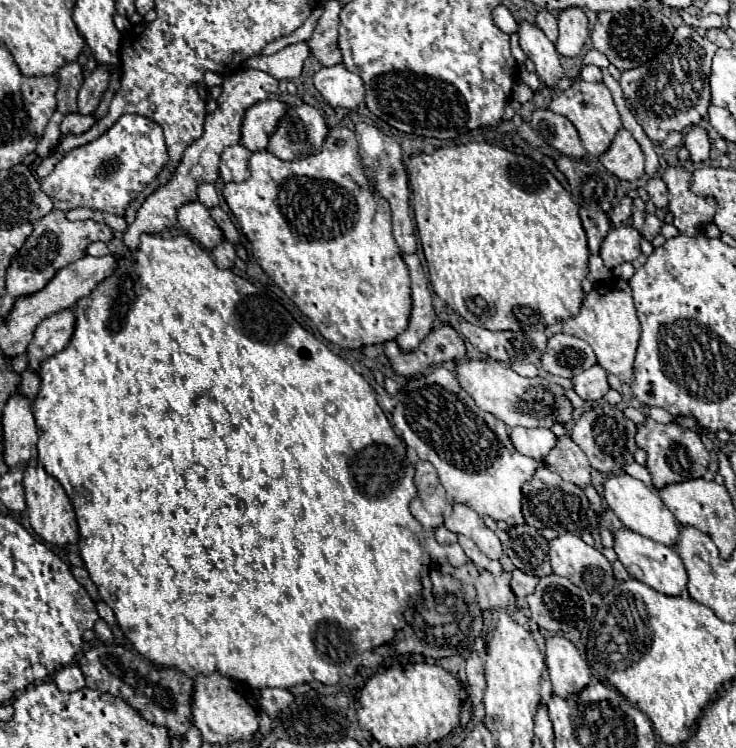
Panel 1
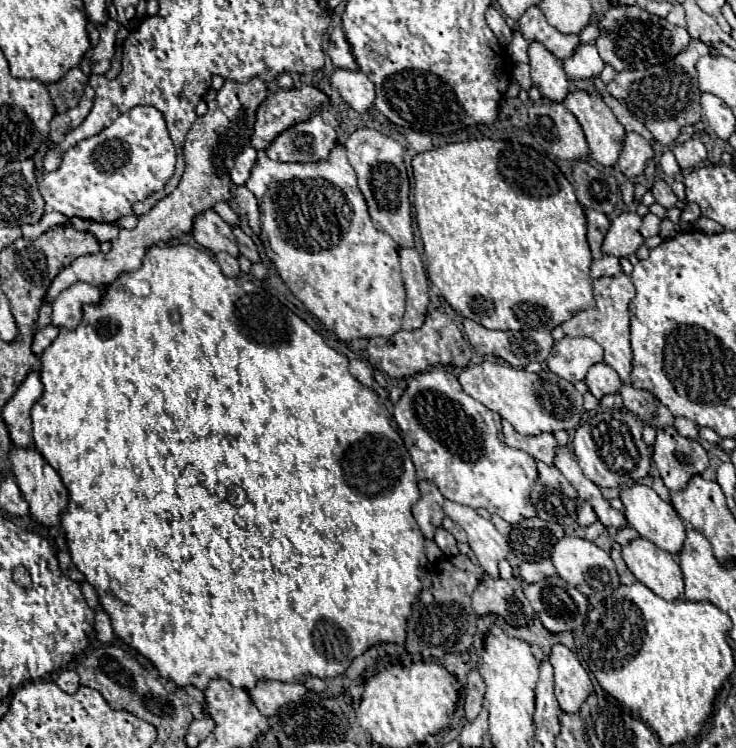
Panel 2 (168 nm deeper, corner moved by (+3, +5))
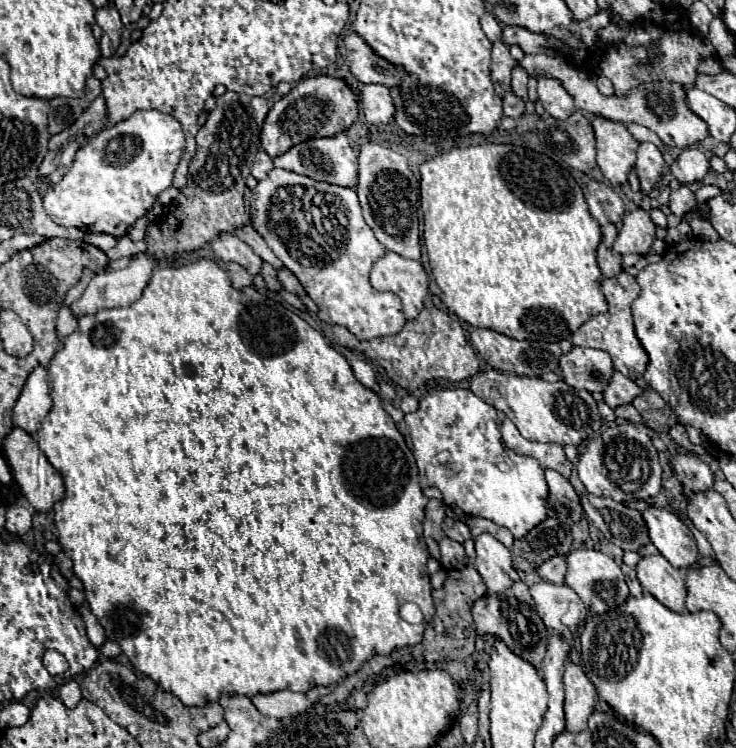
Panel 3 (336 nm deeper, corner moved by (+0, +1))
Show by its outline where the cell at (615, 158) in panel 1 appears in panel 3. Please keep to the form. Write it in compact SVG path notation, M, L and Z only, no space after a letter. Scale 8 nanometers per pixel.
M642 142L640 148L638 148L638 160L634 164L642 190L652 190L654 188L654 184L662 176L662 166L664 166L662 152L654 144Z

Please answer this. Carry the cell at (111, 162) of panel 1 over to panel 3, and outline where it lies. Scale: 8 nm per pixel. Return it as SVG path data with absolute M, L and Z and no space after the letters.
M136 110L130 118L118 122L116 126L100 130L96 136L92 136L92 142L76 152L70 172L58 184L52 184L44 194L46 214L56 224L66 228L74 226L84 232L106 232L120 238L128 232L136 218L146 214L158 194L172 186L172 176L182 152L184 134L176 118L158 110Z

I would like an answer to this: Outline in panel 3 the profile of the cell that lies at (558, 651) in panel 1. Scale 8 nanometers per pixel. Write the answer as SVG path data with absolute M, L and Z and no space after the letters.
M566 662L564 670L564 712L566 712L566 730L568 732L582 732L586 728L588 716L594 712L596 704L596 688L582 672L580 666Z

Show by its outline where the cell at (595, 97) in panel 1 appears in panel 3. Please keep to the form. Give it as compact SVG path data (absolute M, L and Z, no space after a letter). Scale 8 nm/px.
M594 116L592 128L596 134L596 162L600 172L612 186L624 184L636 162L638 142L628 132L624 122Z

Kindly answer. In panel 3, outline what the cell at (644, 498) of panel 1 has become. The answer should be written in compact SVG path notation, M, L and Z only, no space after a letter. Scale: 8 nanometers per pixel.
M648 506L642 512L642 518L648 526L650 542L674 568L690 568L698 562L694 536L674 512Z

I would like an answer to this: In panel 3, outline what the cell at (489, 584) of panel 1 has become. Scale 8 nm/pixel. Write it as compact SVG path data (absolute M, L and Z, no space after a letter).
M522 584L522 586L524 586L522 588L522 604L518 604L518 600L516 600L512 590L506 590L500 596L486 594L480 600L474 602L472 616L474 616L474 624L476 624L478 634L496 634L514 654L518 654L520 658L528 660L536 668L540 668L540 662L544 658L546 644L548 644L548 632L546 632L544 622L536 614L534 600L528 594L528 586L526 584Z

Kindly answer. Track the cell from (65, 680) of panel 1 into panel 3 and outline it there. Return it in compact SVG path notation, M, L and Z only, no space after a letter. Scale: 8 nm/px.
M70 680L70 682L66 682L66 684L60 686L60 700L64 702L64 706L74 708L80 702L80 698L82 698L82 694L80 694L78 682Z

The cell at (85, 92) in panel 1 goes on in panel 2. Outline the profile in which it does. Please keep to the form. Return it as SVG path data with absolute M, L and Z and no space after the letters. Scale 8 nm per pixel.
M109 20L107 24L99 24L101 38L97 46L91 50L91 74L105 74L109 70L111 58L115 54L115 32L119 24L115 20Z

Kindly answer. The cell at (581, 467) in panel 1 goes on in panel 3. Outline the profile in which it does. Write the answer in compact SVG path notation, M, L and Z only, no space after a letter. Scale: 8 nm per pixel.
M582 492L580 502L590 522L622 550L638 550L642 544L648 544L648 532L640 512L590 492Z

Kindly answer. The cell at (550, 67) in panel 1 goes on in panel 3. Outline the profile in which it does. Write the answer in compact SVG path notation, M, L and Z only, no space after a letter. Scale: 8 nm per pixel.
M552 76L538 78L538 98L540 98L544 110L558 120L568 118L576 110L574 98L566 92L566 88L560 84L560 80L556 80Z

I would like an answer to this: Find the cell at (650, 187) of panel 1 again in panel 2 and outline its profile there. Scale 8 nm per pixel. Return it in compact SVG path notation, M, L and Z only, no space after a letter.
M655 180L655 184L653 184L651 192L653 192L655 200L657 200L661 206L665 206L667 210L669 210L669 208L673 208L673 206L677 204L677 196L675 196L675 194L673 194L673 190L669 188L669 184L667 184L667 182L663 182L663 180Z

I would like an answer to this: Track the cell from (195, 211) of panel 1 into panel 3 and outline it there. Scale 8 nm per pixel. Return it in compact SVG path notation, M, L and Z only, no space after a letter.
M220 232L216 240L210 240L208 242L208 246L210 246L210 250L220 260L224 260L224 262L238 262L252 276L258 274L258 270L262 266L262 258L256 256L248 244L244 244L238 236L234 236L230 232Z

